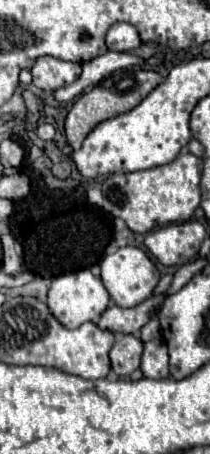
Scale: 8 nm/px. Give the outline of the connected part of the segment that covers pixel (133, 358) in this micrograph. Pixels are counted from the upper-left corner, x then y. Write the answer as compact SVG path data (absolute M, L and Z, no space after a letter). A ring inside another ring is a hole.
M132 334L116 336L116 342L110 350L110 366L116 376L130 376L142 358L142 342Z

